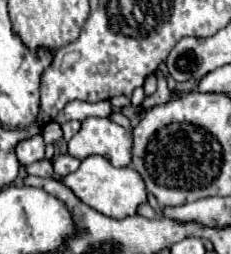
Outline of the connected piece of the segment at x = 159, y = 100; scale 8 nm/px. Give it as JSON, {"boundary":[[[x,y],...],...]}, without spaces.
{"boundary":[[[160,78],[157,80],[158,91],[156,91],[154,95],[150,95],[150,97],[146,97],[146,99],[142,101],[144,109],[150,109],[150,107],[156,107],[156,105],[162,105],[162,103],[166,103],[166,101],[172,99],[172,97],[170,97],[170,91],[168,91],[167,79]]]}

